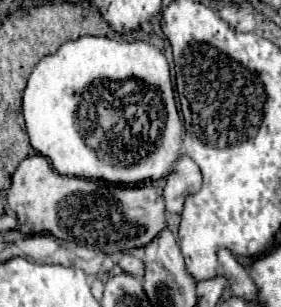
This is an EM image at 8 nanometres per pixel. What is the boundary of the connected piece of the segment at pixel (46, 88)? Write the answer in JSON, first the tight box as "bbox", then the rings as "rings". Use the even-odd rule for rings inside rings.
{"bbox":[23,36,183,184],"rings":[[[83,36],[65,42],[55,54],[41,58],[33,68],[25,86],[23,116],[31,146],[49,158],[59,174],[103,178],[121,184],[165,178],[179,154],[183,136],[183,124],[173,100],[167,58],[157,46],[145,40]]]}

